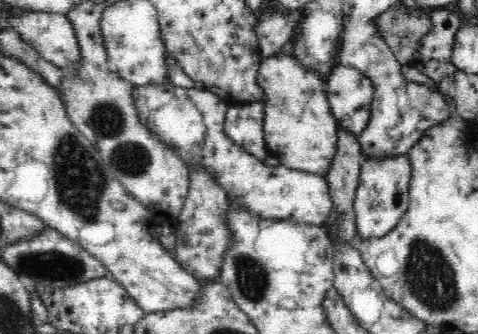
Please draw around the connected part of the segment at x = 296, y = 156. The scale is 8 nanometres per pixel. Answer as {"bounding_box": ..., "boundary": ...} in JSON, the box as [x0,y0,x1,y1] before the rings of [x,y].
{"bounding_box":[257,52,338,177],"boundary":[[[282,52],[274,54],[270,58],[263,58],[261,62],[260,72],[257,73],[257,83],[264,91],[263,137],[267,149],[285,167],[320,173],[324,177],[331,167],[332,159],[337,151],[338,124],[329,105],[322,75],[312,72],[312,68],[305,68],[294,55],[282,54]]]}

